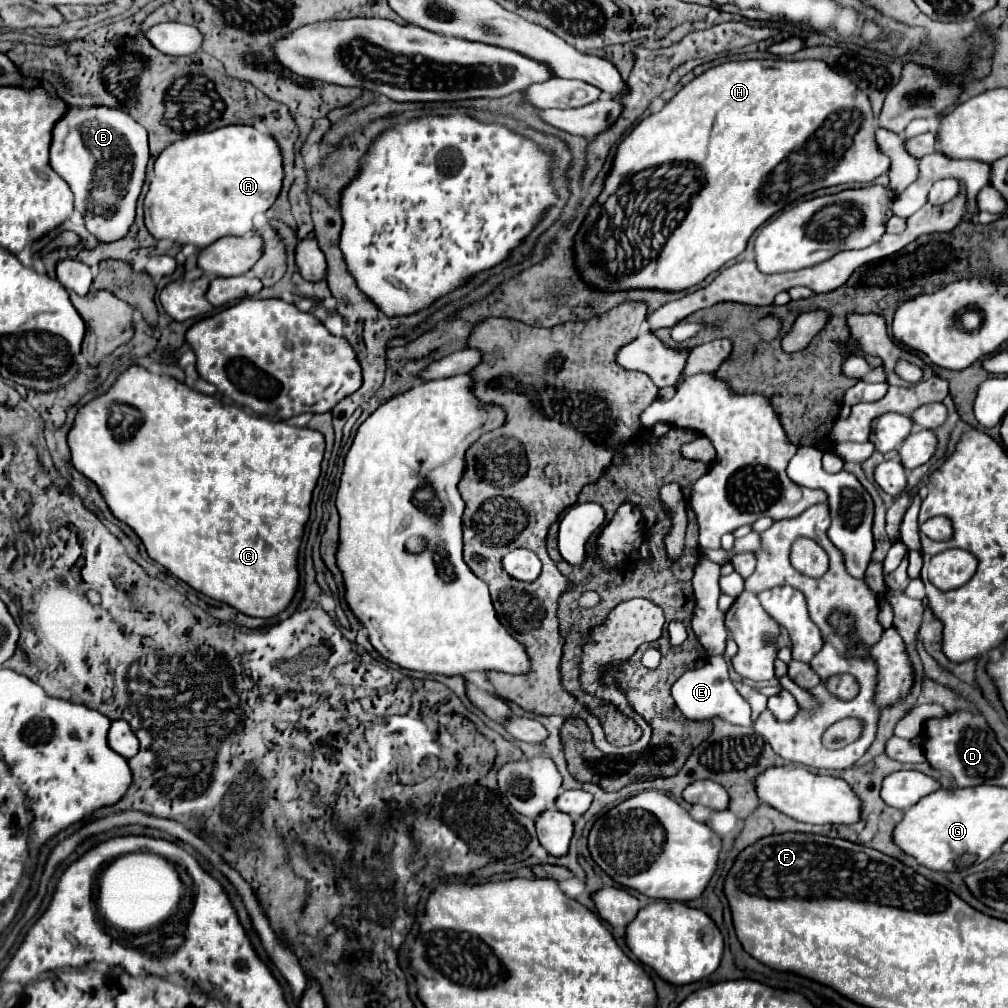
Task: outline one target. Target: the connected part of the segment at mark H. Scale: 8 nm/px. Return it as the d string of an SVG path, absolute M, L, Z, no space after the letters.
M742 60L726 62L706 70L702 76L696 76L688 82L676 96L672 96L664 108L648 118L644 118L616 148L612 168L604 180L600 196L590 206L580 230L574 236L574 266L578 276L586 286L600 292L626 292L626 290L660 290L660 292L682 292L688 290L712 272L720 270L726 262L740 256L748 244L748 238L754 230L764 224L770 216L786 208L790 202L798 200L804 194L816 192L820 188L844 184L844 182L872 182L882 174L888 174L890 158L884 156L874 142L874 116L870 102L862 90L852 82L846 82L840 74L834 74L828 64L822 60Z

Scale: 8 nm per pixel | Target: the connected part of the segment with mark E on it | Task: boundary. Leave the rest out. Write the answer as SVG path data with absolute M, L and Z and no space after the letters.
M710 656L710 660L702 668L684 672L672 686L672 696L676 700L676 706L682 710L682 714L690 720L710 720L718 716L732 724L750 726L750 706L730 682L728 664L724 656Z

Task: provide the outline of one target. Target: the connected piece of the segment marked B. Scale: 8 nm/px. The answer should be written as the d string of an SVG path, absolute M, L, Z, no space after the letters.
M106 106L86 110L70 108L52 132L50 166L70 184L76 210L84 214L86 228L96 234L100 242L114 242L132 226L148 158L144 126L122 110L110 110Z

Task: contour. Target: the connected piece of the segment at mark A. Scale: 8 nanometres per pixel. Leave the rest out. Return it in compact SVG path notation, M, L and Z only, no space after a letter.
M222 126L214 132L190 136L162 150L154 162L154 178L144 198L144 220L158 240L168 238L180 244L206 248L224 236L244 236L252 230L252 218L266 212L278 198L284 182L284 160L272 134L262 134L254 126Z

